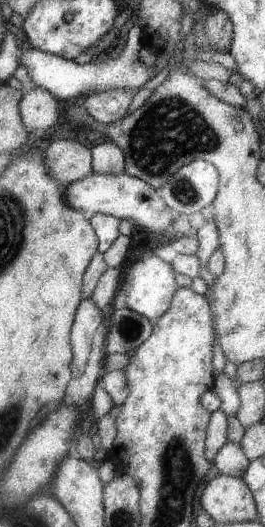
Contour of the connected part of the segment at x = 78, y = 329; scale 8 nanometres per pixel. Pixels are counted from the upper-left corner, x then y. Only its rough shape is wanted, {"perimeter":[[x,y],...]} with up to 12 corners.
{"perimeter":[[92,298],[78,303],[70,329],[70,367],[79,376],[104,317]]}

